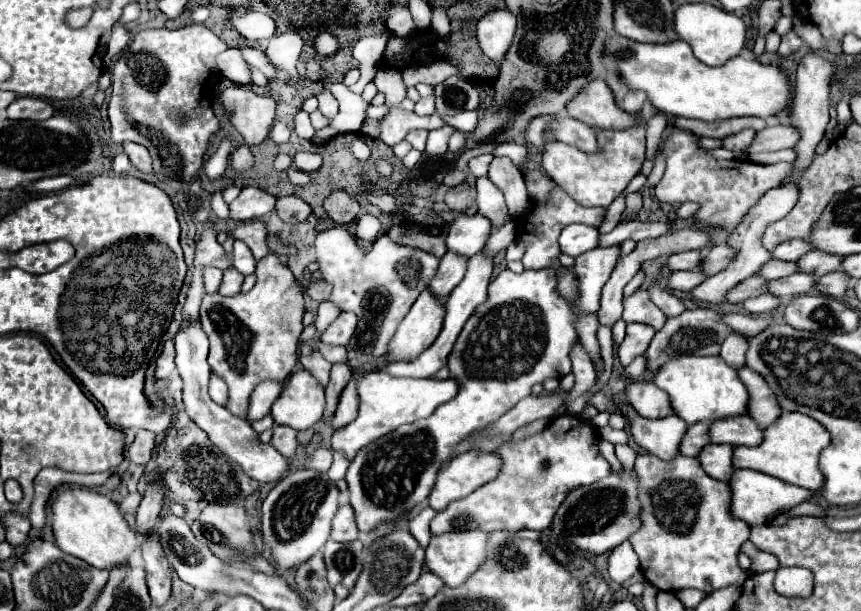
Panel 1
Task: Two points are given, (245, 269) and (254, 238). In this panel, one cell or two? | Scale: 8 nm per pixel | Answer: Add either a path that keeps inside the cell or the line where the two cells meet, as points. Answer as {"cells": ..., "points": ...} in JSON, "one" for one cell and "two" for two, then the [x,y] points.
{"cells":"two","points":[[235,240],[240,240],[246,243],[246,245],[248,245],[249,247],[249,250],[252,252],[254,259],[257,262]]}

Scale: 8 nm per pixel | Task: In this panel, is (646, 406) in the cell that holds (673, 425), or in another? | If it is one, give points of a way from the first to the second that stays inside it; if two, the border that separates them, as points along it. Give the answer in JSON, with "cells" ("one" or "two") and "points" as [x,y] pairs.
{"cells":"two","points":[[627,402],[636,410],[636,413],[638,413],[638,415],[641,415],[643,418],[646,419],[659,419],[674,414]]}

